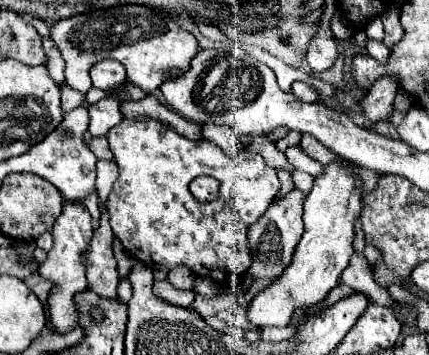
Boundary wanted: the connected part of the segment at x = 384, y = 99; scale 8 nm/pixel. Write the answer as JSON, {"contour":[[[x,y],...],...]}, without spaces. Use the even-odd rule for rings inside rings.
{"contour":[[[395,77],[377,79],[367,91],[367,97],[361,101],[365,115],[371,121],[387,121],[393,111],[393,99],[397,91],[399,91],[399,81]]]}

